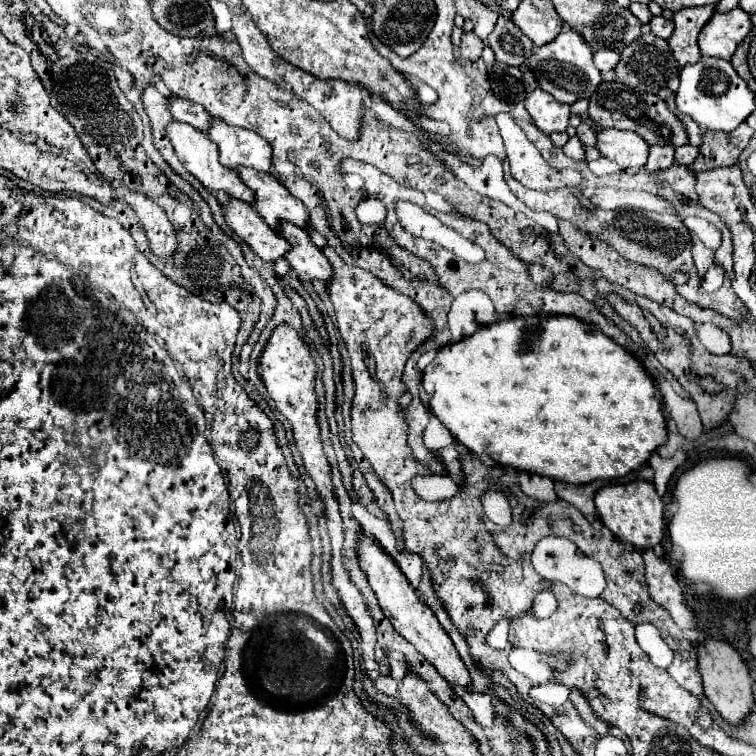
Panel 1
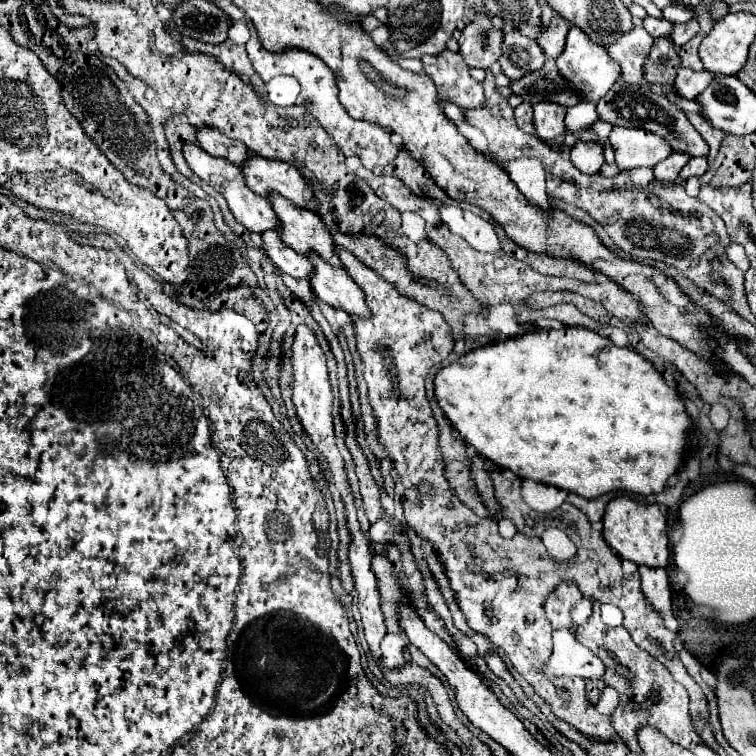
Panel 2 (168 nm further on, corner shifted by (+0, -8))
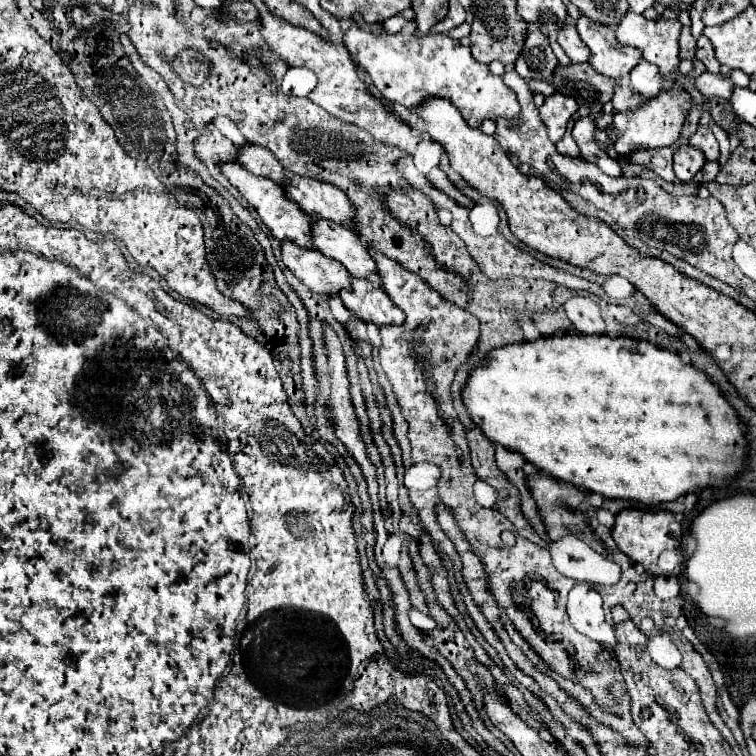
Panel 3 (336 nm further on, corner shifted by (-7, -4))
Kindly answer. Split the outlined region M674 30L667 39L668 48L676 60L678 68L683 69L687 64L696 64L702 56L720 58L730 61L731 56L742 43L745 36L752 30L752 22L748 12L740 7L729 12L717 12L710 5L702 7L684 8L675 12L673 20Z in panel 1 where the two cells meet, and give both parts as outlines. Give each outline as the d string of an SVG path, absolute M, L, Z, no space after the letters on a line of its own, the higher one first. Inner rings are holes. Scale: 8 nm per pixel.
M710 5L684 8L675 12L674 30L667 39L668 48L676 60L678 68L696 64L702 57L698 45L698 35L705 23L714 16L716 8Z
M740 7L725 13L715 11L698 35L701 55L730 61L751 30L750 15Z

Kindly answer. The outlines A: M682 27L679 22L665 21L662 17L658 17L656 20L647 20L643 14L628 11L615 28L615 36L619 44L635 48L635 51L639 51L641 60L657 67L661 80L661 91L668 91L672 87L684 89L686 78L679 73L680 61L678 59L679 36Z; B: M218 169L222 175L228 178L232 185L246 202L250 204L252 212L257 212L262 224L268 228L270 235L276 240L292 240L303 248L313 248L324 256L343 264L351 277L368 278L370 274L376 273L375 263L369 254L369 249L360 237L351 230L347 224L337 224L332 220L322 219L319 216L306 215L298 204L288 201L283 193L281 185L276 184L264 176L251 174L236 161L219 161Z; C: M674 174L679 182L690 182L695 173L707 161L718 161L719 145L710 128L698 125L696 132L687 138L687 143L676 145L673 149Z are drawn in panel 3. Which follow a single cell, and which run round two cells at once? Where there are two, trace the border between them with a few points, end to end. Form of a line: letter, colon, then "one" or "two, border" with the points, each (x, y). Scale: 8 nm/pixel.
A: one
B: two, border (310, 216), (309, 231), (313, 247)
C: two, border (686, 143), (696, 147), (707, 160)

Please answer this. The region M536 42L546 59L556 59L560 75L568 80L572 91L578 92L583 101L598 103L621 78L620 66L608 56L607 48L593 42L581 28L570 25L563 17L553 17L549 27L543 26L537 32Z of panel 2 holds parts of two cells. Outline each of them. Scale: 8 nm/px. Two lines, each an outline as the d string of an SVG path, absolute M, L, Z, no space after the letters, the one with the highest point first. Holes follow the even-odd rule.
M553 17L549 27L543 26L537 32L536 42L545 53L546 59L556 59L564 50L570 24L563 17Z
M570 25L569 33L567 33L566 44L564 50L556 58L556 68L559 69L560 75L568 80L568 85L572 87L572 91L578 92L583 101L598 103L601 97L607 94L607 91L613 87L615 82L621 78L622 71L620 66L608 56L607 48L596 44L579 28Z

